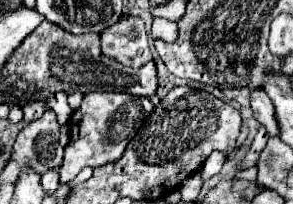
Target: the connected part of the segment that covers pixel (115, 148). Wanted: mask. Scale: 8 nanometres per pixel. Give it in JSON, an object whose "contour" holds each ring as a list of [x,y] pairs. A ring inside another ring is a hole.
{"contour":[[[90,92],[84,96],[82,106],[68,120],[70,142],[64,150],[64,162],[60,166],[60,182],[70,182],[78,176],[84,166],[96,168],[118,160],[142,126],[144,118],[152,112],[154,104],[142,96],[130,96],[124,92]]]}

